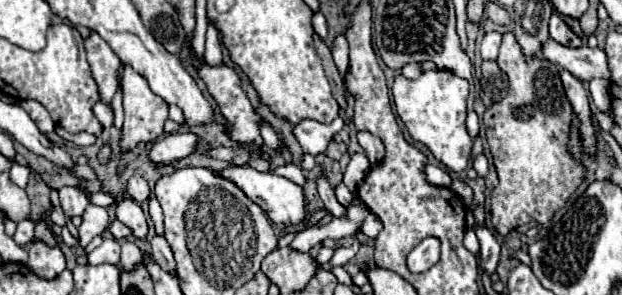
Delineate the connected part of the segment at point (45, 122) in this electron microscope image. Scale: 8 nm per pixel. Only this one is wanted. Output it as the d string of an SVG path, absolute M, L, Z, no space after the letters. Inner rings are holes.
M21 100L19 106L31 116L31 120L37 124L37 128L43 132L43 134L51 134L55 130L55 122L51 120L49 112L45 106L41 106L39 102L35 100Z

